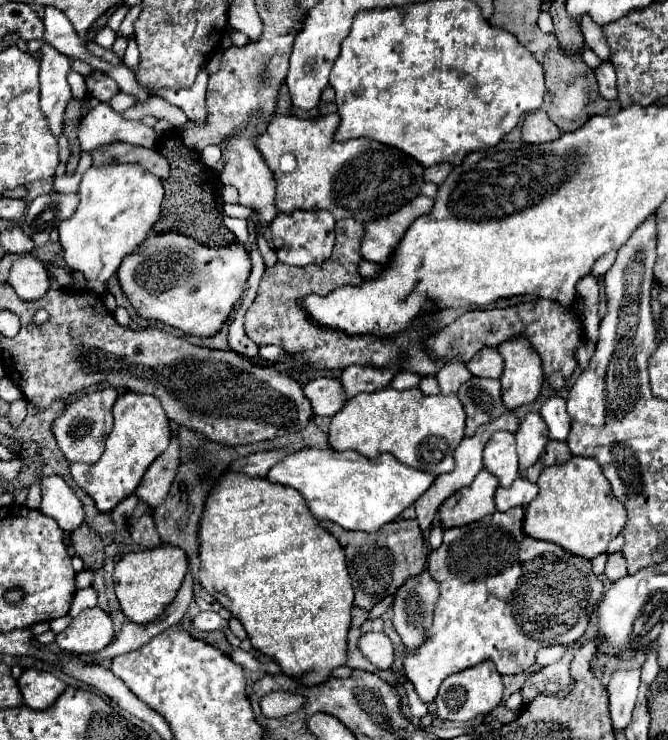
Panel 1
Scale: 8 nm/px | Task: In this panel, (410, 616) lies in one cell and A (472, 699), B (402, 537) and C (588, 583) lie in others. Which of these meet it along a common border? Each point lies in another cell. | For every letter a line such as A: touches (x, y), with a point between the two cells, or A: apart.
A: apart
B: touches (408, 578)
C: touches (432, 612)

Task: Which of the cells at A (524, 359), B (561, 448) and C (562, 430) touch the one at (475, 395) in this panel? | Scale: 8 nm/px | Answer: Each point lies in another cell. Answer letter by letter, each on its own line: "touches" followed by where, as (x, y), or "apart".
A: touches (500, 395)
B: apart
C: apart

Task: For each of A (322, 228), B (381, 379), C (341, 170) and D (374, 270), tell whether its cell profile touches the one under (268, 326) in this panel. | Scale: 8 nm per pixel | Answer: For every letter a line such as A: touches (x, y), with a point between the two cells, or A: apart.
A: touches (314, 264)
B: touches (371, 366)
C: touches (350, 217)
D: touches (358, 269)

